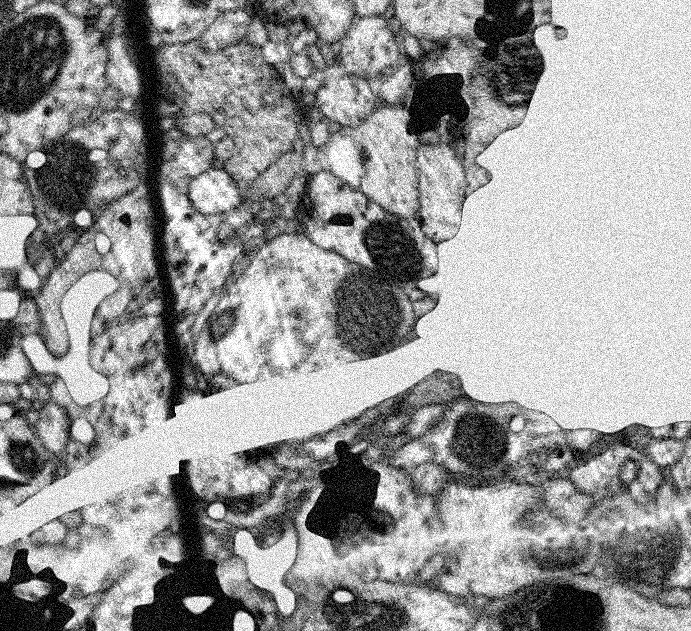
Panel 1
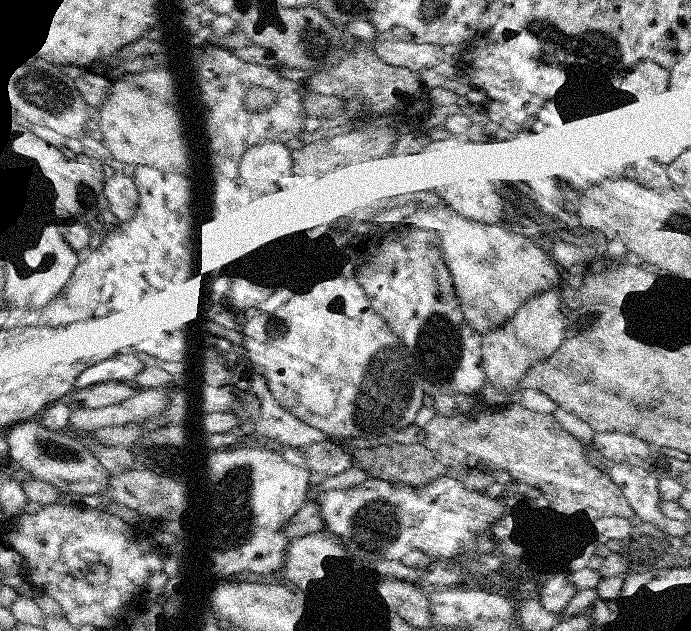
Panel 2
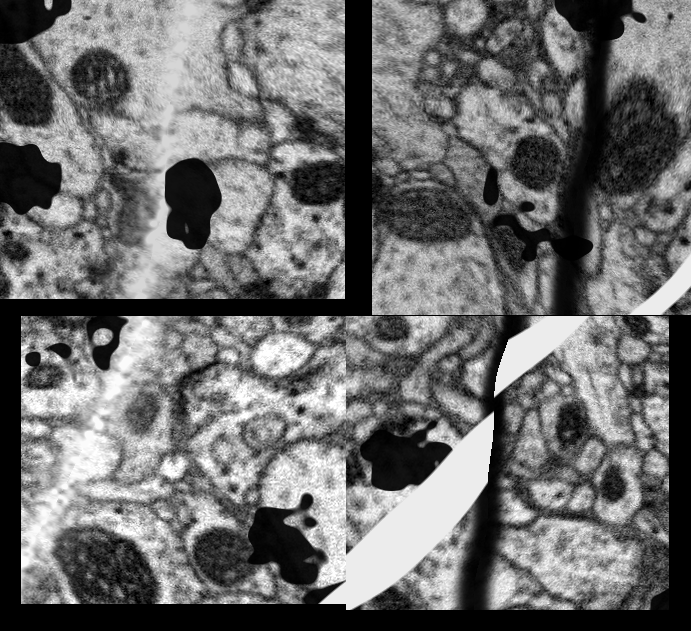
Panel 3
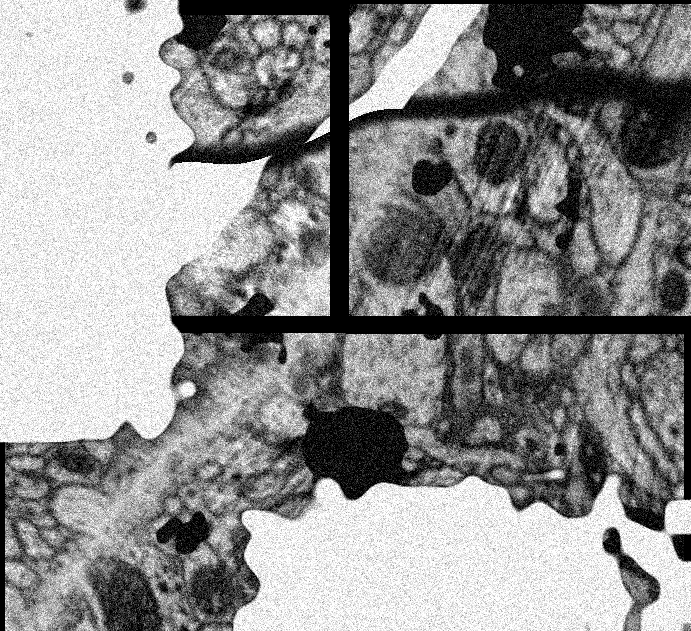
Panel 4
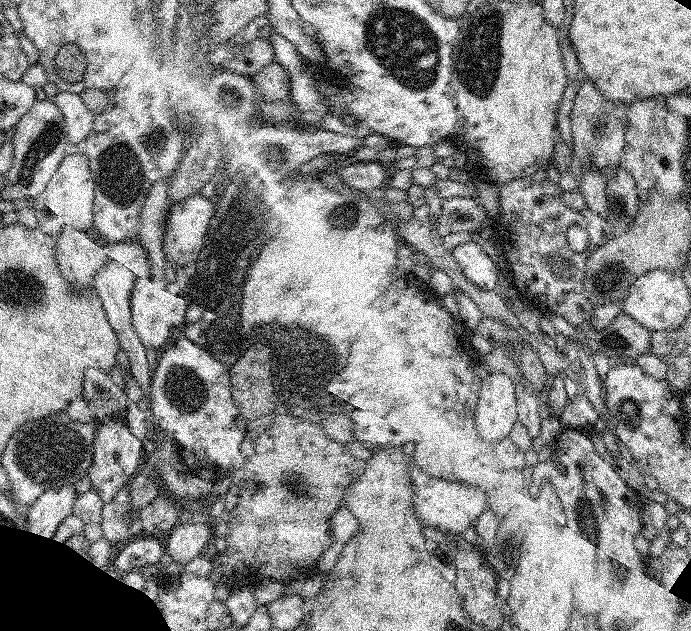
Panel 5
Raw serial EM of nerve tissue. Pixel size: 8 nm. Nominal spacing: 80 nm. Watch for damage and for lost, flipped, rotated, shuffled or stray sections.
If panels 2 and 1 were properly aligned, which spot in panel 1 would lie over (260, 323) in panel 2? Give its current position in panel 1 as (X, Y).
(203, 330)

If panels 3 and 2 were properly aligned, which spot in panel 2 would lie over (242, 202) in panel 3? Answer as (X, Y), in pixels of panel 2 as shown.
(475, 276)

